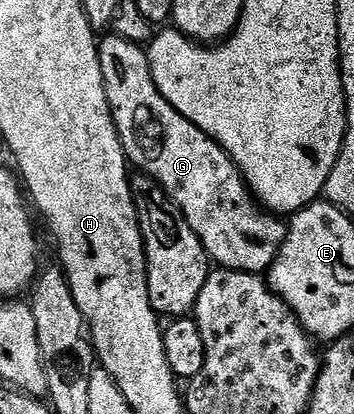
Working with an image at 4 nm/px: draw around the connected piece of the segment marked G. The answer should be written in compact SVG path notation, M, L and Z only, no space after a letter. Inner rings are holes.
M106 34L98 40L98 57L100 74L104 74L104 90L108 98L108 106L122 148L126 151L127 161L133 167L135 164L138 167L135 169L139 173L151 176L166 191L167 196L184 214L193 239L204 246L211 261L219 269L257 274L269 270L286 240L287 225L283 221L281 224L278 221L281 219L275 213L258 203L250 190L250 185L242 177L242 171L234 164L234 159L216 141L208 138L204 130L188 122L184 114L176 111L164 98L164 94L160 94L152 78L147 49L141 44L129 41L128 38Z

